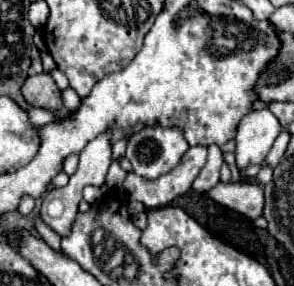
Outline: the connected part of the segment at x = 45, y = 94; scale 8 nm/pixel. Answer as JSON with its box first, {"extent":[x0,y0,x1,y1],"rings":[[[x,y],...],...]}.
{"extent":[23,72,63,112],"rings":[[[47,72],[29,76],[23,84],[23,96],[35,108],[45,108],[45,110],[53,110],[53,112],[63,110],[61,90],[57,88],[51,74],[47,74]]]}

